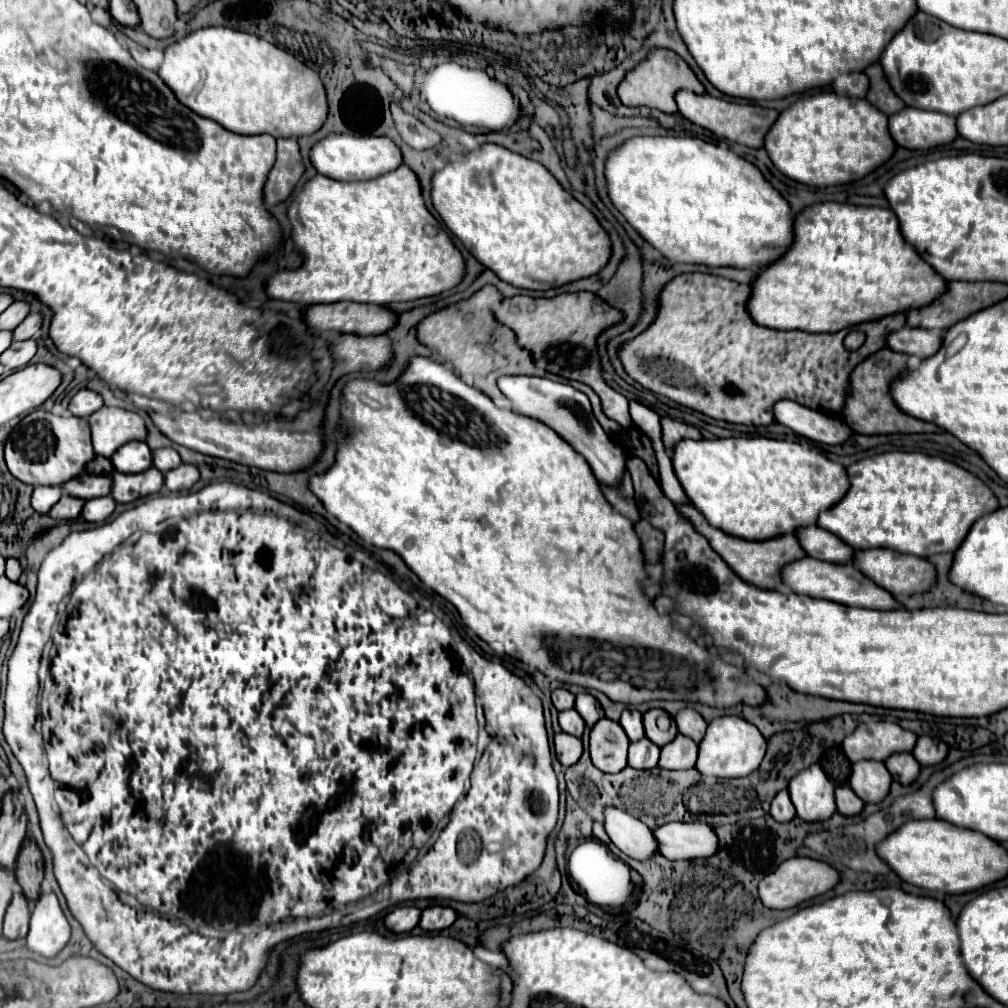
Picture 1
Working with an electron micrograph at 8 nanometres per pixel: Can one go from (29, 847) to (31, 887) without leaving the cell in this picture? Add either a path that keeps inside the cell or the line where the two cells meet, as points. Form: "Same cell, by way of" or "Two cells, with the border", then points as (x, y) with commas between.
Same cell, by way of (25, 867)

